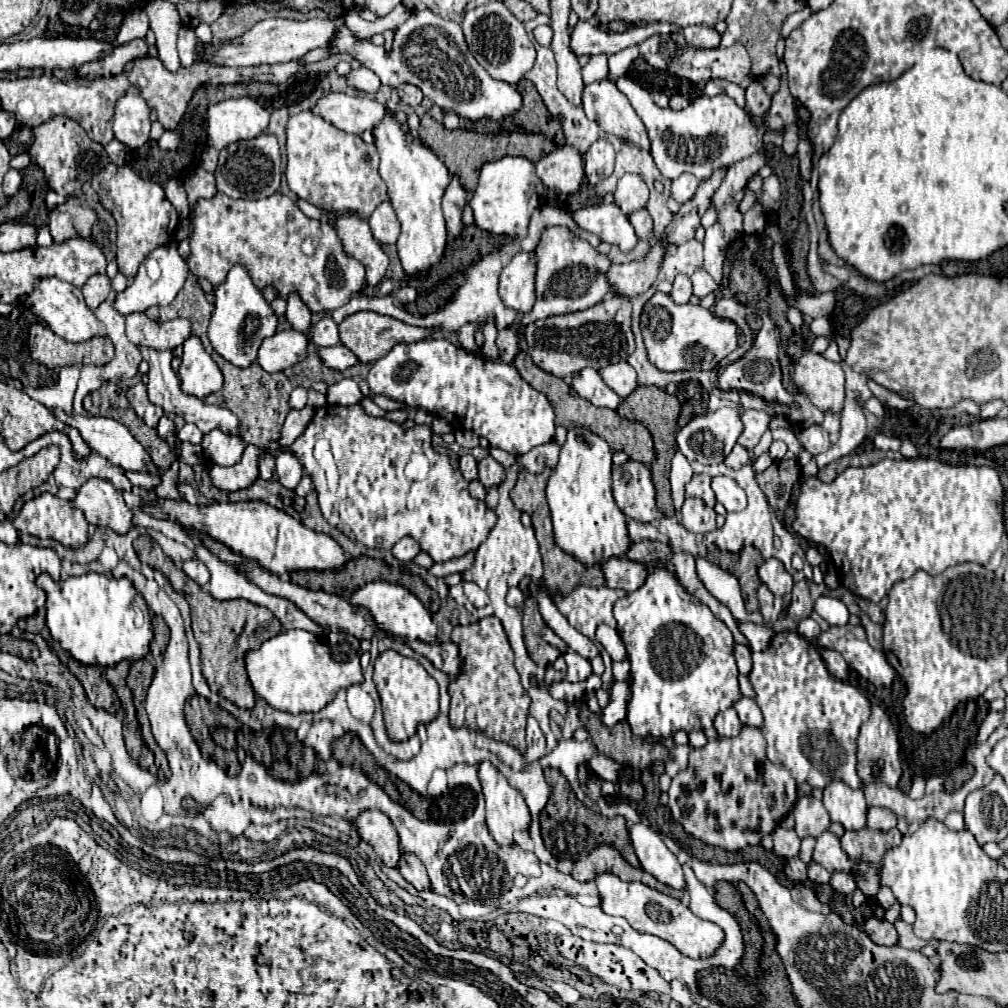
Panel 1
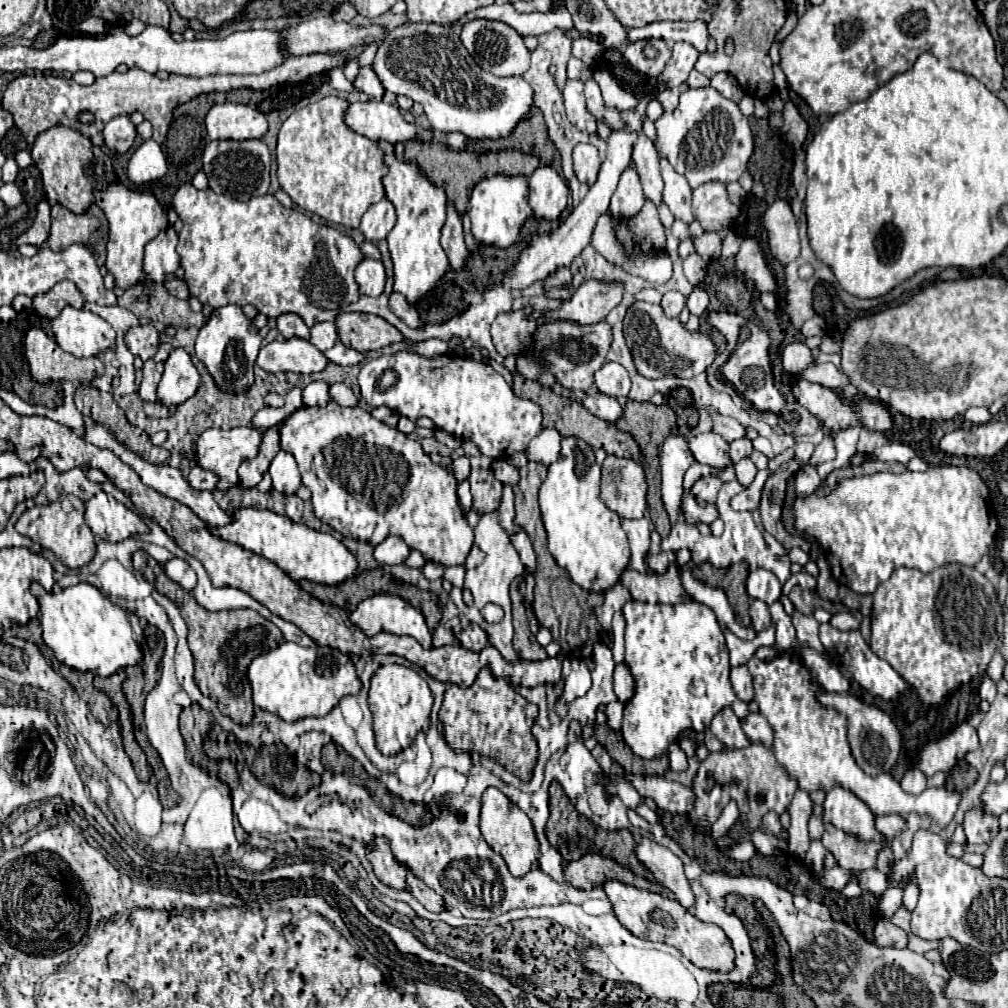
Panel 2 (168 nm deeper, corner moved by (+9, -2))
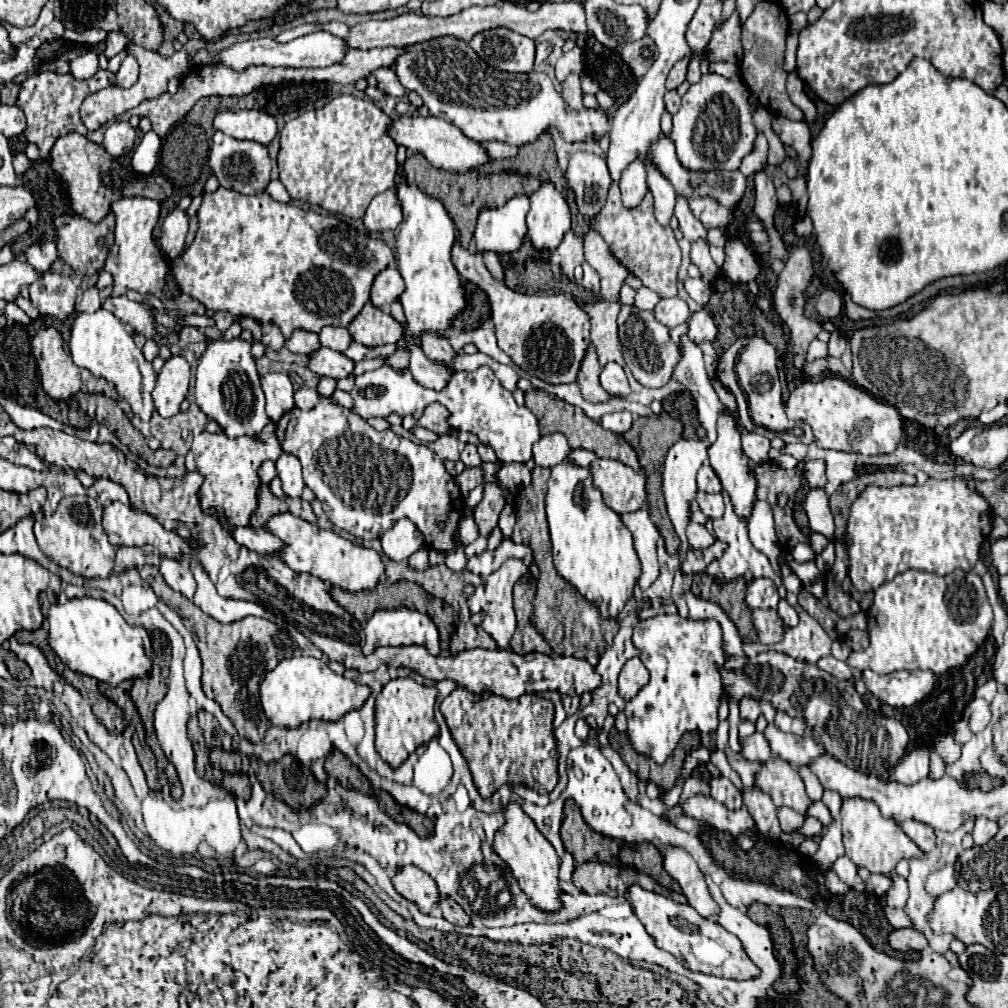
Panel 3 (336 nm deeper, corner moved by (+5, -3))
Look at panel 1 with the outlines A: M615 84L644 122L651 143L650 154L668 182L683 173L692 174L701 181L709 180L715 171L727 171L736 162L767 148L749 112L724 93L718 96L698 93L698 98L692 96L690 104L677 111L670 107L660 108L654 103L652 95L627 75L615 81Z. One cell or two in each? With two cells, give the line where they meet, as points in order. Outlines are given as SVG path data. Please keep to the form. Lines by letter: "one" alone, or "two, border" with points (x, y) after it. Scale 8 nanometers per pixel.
A: one

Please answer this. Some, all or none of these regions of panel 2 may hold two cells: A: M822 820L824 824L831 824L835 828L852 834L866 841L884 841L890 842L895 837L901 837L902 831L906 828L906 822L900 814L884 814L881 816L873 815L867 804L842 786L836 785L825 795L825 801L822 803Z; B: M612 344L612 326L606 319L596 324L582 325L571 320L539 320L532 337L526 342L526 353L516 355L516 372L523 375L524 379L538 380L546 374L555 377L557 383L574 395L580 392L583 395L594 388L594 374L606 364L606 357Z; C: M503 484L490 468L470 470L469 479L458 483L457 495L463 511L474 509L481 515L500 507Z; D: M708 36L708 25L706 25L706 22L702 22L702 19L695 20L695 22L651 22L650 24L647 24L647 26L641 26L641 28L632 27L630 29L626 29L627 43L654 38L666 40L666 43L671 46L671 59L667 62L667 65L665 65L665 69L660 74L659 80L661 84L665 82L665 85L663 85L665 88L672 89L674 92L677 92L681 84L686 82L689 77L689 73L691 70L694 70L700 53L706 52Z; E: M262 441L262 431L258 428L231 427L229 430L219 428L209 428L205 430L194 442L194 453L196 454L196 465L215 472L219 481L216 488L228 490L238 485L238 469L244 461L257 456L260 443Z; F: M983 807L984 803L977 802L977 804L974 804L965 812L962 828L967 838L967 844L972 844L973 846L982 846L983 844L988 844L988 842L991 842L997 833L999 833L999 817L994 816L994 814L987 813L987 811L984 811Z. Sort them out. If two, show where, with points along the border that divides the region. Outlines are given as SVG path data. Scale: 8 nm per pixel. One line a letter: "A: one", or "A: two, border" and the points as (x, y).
A: two, border (875, 817), (873, 821), (874, 827), (886, 841)
B: one
C: two, border (468, 480), (471, 494), (472, 508)
D: two, border (670, 45), (678, 40), (687, 41), (700, 52)
E: one
F: one

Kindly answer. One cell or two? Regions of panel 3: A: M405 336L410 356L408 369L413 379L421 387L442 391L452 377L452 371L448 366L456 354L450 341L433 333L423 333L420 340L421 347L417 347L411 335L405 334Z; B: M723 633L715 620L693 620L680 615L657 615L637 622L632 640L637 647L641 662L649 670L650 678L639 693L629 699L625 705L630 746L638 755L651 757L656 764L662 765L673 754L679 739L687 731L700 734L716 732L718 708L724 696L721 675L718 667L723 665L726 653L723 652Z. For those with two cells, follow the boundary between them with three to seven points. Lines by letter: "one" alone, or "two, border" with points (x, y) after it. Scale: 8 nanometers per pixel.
A: two, border (421, 347), (422, 352), (428, 358), (447, 366)
B: one

